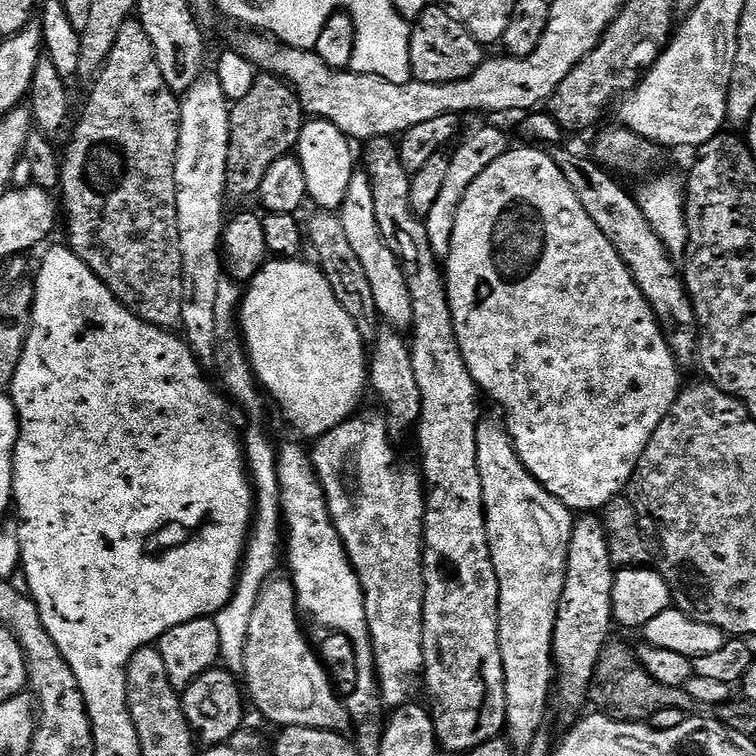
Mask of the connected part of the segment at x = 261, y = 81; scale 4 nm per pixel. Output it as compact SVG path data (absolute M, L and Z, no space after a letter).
M267 74L257 75L250 94L235 101L229 109L230 142L227 144L227 186L225 193L232 199L255 197L262 186L262 174L278 158L295 149L300 131L306 123L306 113L287 80Z

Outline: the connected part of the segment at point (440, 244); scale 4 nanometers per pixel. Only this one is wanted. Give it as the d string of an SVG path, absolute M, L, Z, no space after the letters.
M480 128L477 132L470 133L464 141L462 140L459 141L460 149L448 156L450 170L446 170L442 191L438 193L438 199L434 201L430 214L423 217L426 234L430 238L430 250L437 258L446 258L450 254L454 218L458 218L458 206L462 206L462 198L466 198L466 190L470 190L474 178L478 178L478 174L482 174L482 170L486 170L490 162L498 162L498 158L502 158L502 154L510 147L510 141L504 137L504 132L500 128Z

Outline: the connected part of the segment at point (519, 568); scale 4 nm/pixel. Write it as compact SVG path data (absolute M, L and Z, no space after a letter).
M480 422L476 426L476 446L478 448L478 474L482 478L482 494L484 495L484 521L486 522L486 534L488 535L488 545L490 546L490 554L492 555L492 561L494 562L494 570L498 574L498 586L500 587L500 649L502 650L502 670L504 671L504 689L506 690L506 739L509 744L517 753L527 753L528 747L534 742L534 738L537 733L542 730L544 726L544 714L548 710L548 696L550 700L551 692L554 688L554 661L552 658L552 639L554 638L554 626L556 625L556 619L558 618L558 606L560 605L560 599L562 598L562 590L564 589L564 583L566 582L566 570L568 569L568 547L572 541L572 525L574 523L574 513L572 509L566 507L564 503L558 498L554 498L549 492L544 489L543 486L535 480L530 474L530 470L526 470L526 466L520 461L520 456L516 453L516 447L512 444L512 437L508 435L507 427L503 423L497 422L497 424L486 424L486 422Z

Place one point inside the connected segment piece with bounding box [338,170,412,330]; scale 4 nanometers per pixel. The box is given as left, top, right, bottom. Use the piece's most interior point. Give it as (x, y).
(387, 282)

